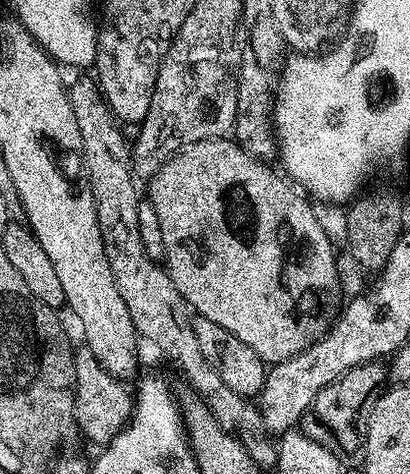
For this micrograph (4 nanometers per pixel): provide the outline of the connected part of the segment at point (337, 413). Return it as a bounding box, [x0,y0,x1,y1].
[311,359,390,458]

